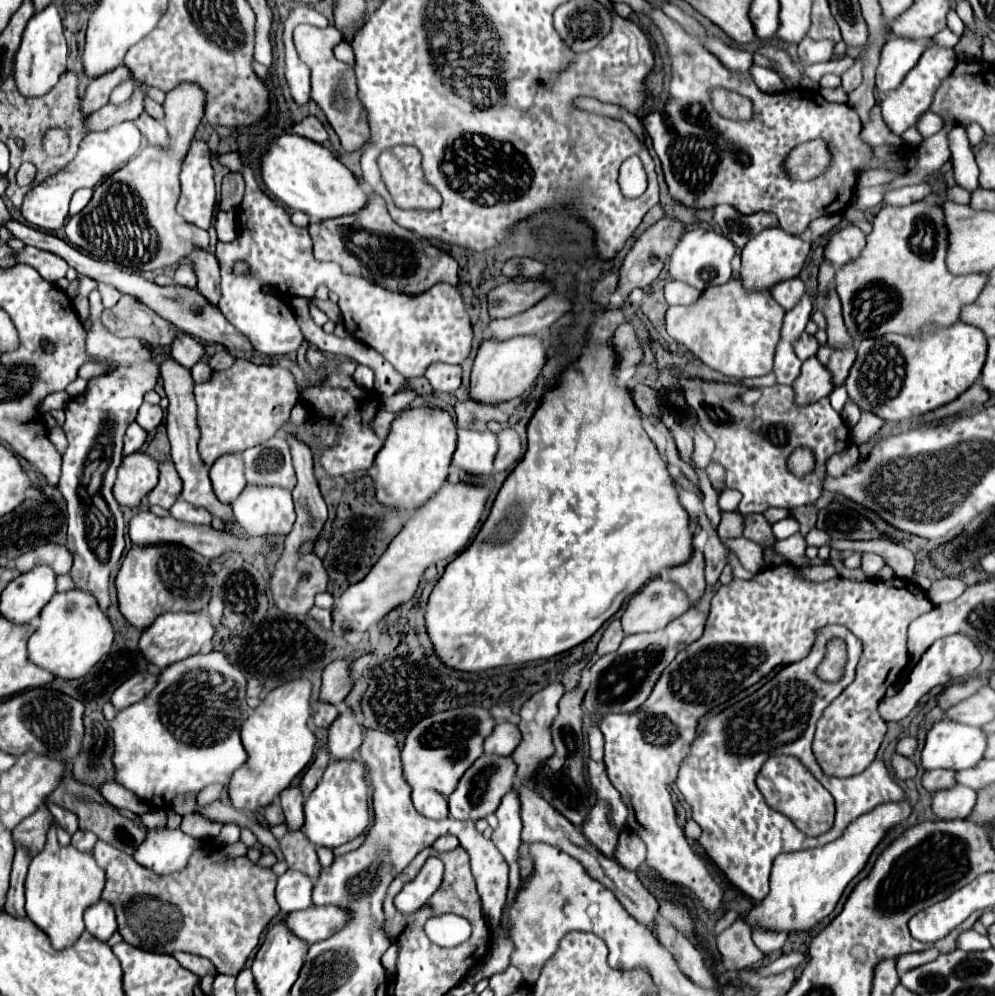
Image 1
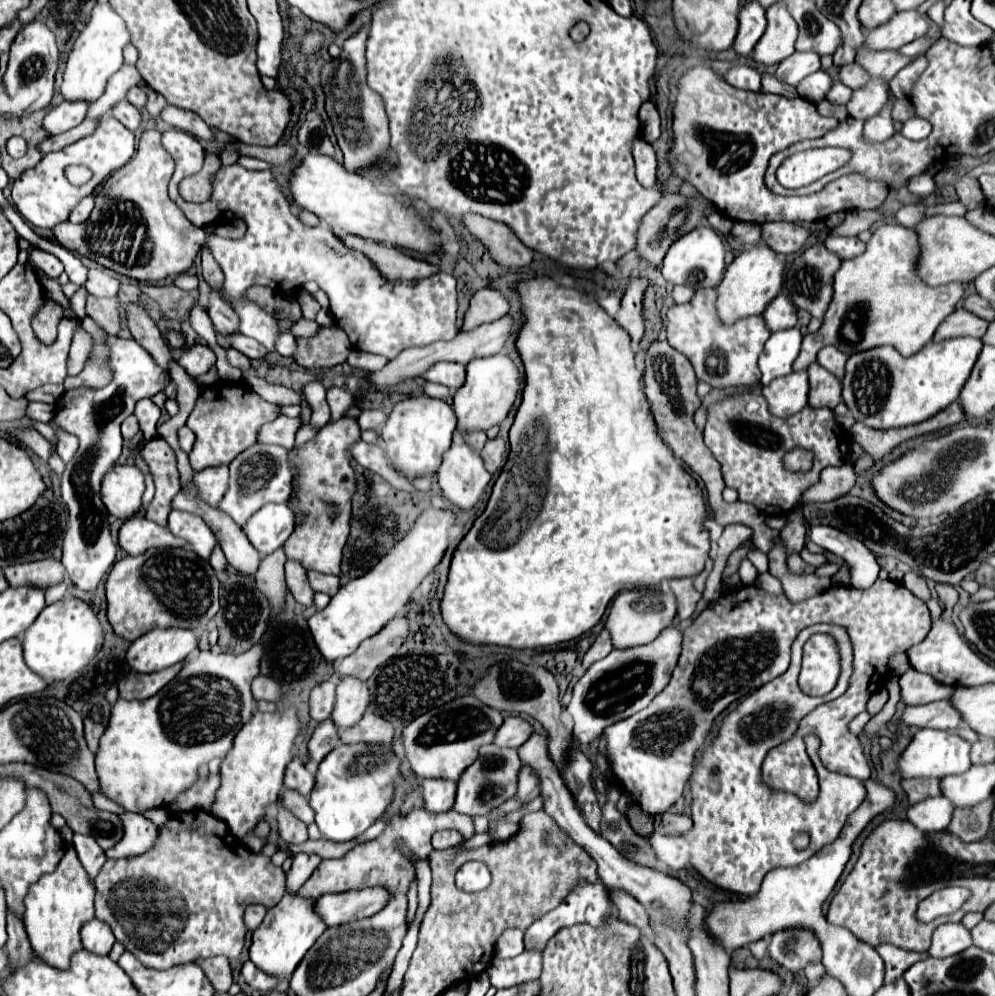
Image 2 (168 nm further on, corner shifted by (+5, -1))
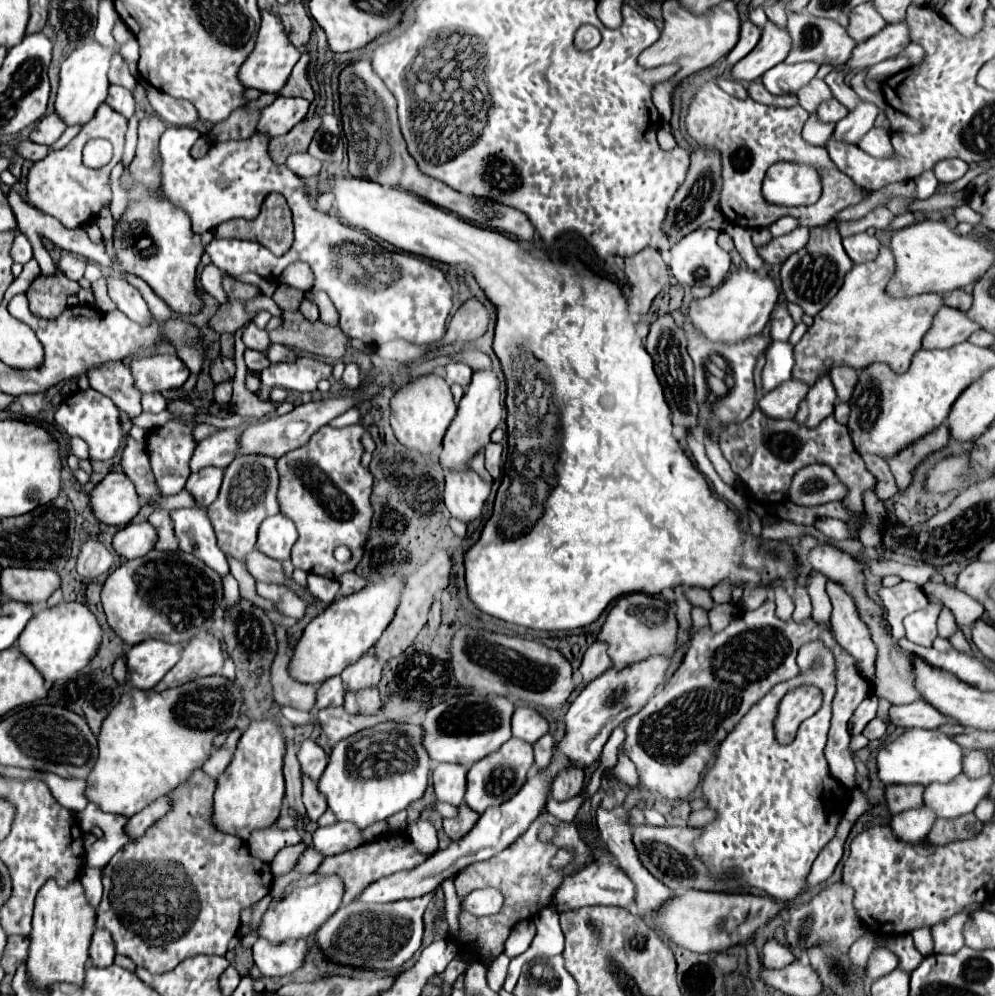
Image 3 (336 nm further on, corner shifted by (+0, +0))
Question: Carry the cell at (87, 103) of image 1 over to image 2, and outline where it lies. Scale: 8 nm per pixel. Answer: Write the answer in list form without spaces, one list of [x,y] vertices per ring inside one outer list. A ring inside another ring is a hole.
[[[63,101],[43,119],[43,127],[51,135],[65,133],[85,119],[87,109],[89,109],[87,101]]]

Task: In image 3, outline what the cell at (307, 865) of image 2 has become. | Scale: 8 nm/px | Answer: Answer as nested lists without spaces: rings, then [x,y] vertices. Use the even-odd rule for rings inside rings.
[[[336,822],[334,826],[318,828],[314,832],[314,848],[320,850],[324,856],[334,856],[336,852],[346,852],[362,844],[360,828],[348,822]]]

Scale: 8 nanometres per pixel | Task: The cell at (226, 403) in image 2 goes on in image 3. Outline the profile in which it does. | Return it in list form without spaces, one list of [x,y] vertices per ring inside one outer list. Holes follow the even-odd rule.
[[[246,426],[240,428],[226,428],[210,438],[198,442],[192,460],[190,460],[190,470],[198,472],[200,468],[206,466],[216,466],[216,468],[226,468],[234,458],[236,458],[236,446],[238,446],[238,436],[242,434]]]

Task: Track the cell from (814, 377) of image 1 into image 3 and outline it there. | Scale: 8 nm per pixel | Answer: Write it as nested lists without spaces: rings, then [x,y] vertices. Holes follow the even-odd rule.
[[[788,380],[774,388],[772,392],[764,394],[758,400],[758,408],[766,416],[776,416],[776,418],[794,418],[798,412],[798,404],[806,398],[808,386],[796,380]]]

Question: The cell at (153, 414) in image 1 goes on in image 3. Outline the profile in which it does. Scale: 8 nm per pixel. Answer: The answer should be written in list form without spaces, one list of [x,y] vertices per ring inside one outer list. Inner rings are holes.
[[[158,392],[142,394],[142,408],[144,408],[144,412],[162,412],[162,410],[166,410],[166,398]]]

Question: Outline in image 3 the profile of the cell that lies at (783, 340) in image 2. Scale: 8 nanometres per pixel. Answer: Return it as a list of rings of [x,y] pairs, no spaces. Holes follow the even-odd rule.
[[[774,342],[766,350],[766,364],[762,368],[762,392],[770,392],[792,378],[794,354],[788,342]]]

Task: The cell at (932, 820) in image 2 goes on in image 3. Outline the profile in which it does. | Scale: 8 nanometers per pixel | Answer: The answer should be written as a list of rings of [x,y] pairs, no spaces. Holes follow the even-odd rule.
[[[922,806],[922,808],[914,808],[914,810],[894,814],[890,818],[888,826],[892,828],[892,832],[898,840],[910,844],[910,842],[924,840],[926,834],[930,832],[934,820],[936,820],[934,812],[926,806]]]

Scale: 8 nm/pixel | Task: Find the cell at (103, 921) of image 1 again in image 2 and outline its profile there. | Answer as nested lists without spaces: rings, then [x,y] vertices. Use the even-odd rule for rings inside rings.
[[[95,917],[81,927],[81,939],[83,939],[83,947],[97,955],[107,955],[115,943],[115,935],[111,933],[111,927]]]

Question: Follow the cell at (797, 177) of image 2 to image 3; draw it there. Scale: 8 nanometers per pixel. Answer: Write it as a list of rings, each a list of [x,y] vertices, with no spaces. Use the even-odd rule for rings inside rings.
[[[872,128],[858,144],[866,154],[874,158],[892,156],[892,144],[890,144],[890,130],[886,128]]]

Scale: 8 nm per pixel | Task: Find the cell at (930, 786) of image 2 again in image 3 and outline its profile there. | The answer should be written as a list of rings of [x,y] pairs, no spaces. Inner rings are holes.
[[[904,784],[886,786],[884,798],[886,798],[886,806],[888,806],[890,814],[920,808],[924,804],[922,792],[924,792],[924,786],[918,786],[918,784],[916,786],[904,786]]]

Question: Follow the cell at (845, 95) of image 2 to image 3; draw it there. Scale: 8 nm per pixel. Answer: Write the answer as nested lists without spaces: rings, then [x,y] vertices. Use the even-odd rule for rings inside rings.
[[[828,100],[828,102],[822,102],[820,104],[820,108],[816,110],[816,116],[818,116],[818,120],[822,120],[822,122],[838,122],[838,120],[842,120],[844,116],[848,114],[848,110],[838,102],[838,100]]]

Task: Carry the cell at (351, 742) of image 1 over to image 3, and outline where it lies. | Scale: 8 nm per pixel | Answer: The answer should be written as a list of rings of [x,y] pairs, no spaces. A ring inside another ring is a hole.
[[[364,654],[356,664],[346,668],[342,672],[342,680],[348,690],[360,690],[366,686],[376,686],[380,682],[380,672],[382,672],[384,662],[376,660],[372,654]]]

